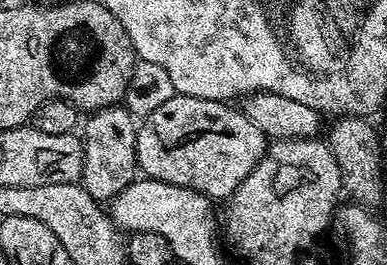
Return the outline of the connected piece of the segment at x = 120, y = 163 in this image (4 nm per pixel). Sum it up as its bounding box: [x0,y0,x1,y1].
[81,105,137,204]

